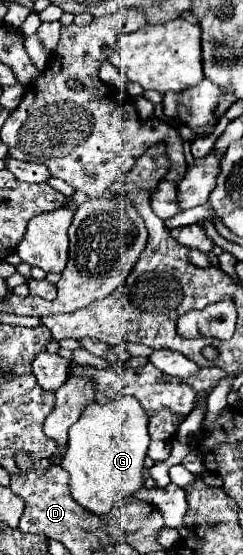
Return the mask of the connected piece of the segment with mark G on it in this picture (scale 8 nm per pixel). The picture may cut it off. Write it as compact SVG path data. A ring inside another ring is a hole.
M123 396L107 404L91 402L81 418L69 428L67 448L61 454L61 468L69 474L71 498L93 514L107 514L119 498L131 498L143 486L149 416L133 396Z

